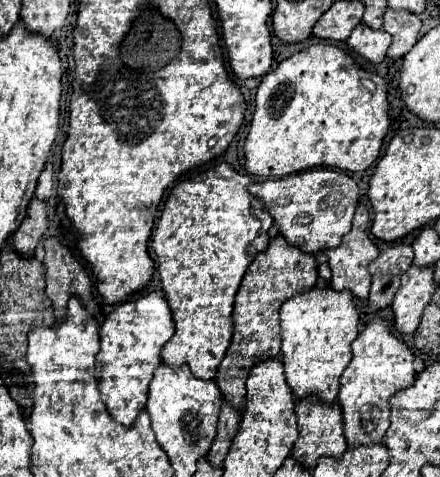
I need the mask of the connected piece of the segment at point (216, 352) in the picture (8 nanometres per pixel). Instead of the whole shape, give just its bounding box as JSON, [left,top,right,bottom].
[151,162,273,380]

